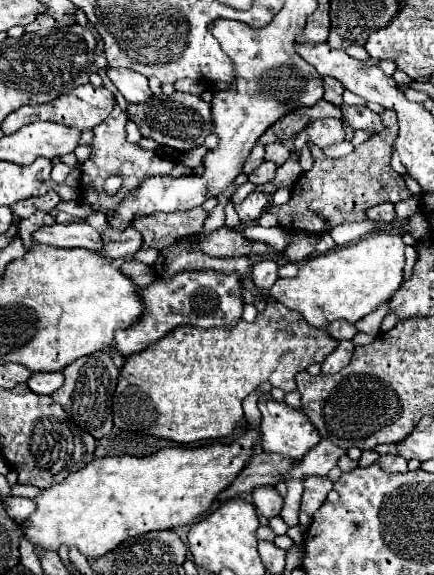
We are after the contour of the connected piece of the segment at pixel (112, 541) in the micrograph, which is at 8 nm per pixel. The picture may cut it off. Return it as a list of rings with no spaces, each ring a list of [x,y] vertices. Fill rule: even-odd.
[[[247,430],[241,438],[227,444],[163,448],[145,458],[129,454],[95,458],[79,472],[69,474],[63,482],[41,490],[33,498],[37,508],[25,518],[23,536],[37,550],[57,552],[65,544],[67,548],[77,548],[85,558],[101,558],[127,538],[193,522],[237,478],[253,454],[257,438],[255,430]]]

